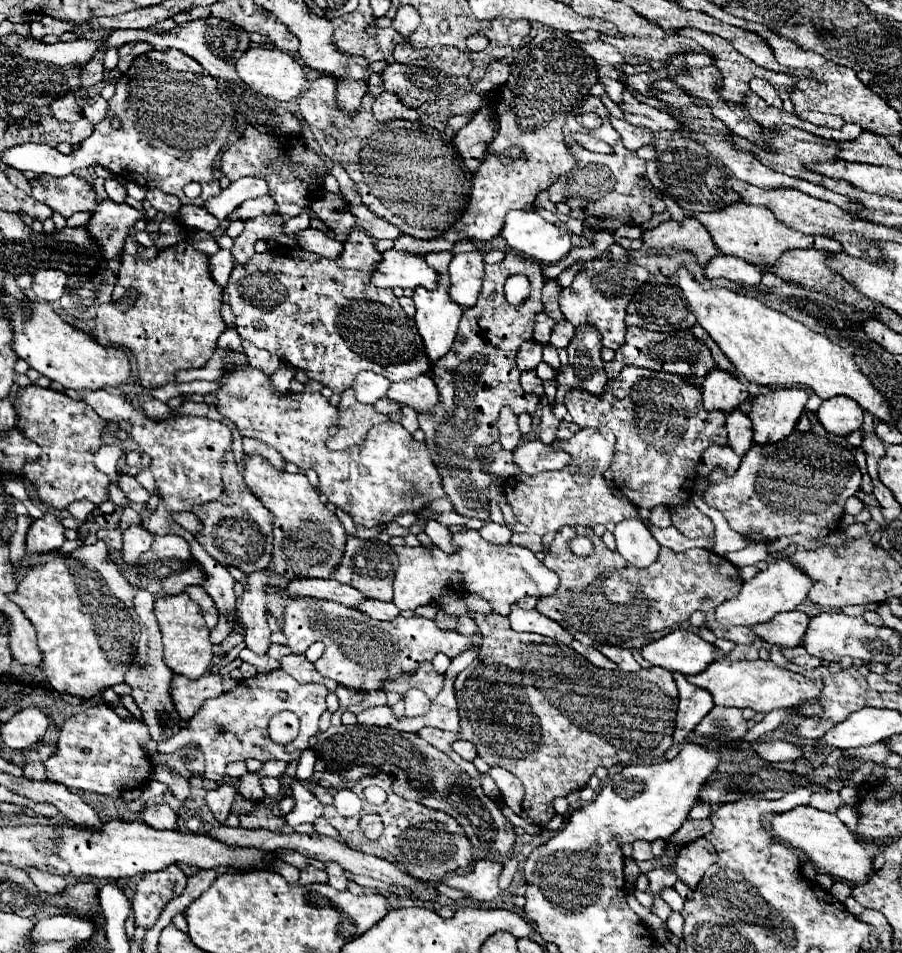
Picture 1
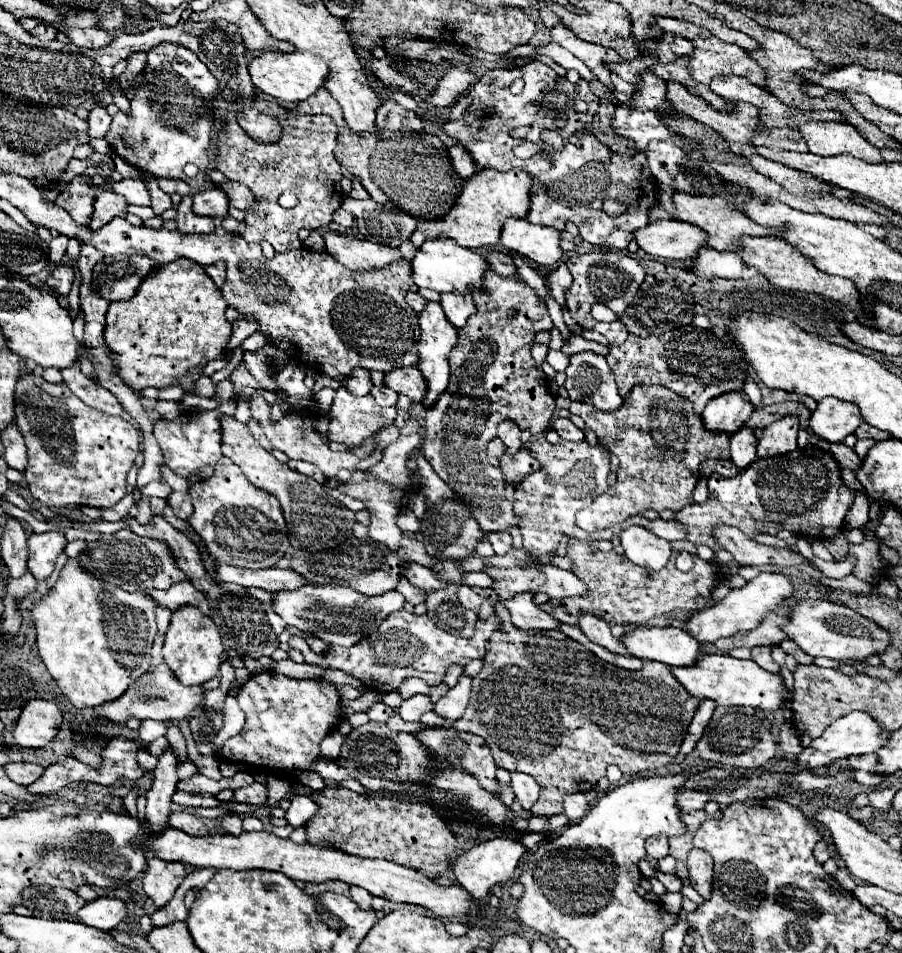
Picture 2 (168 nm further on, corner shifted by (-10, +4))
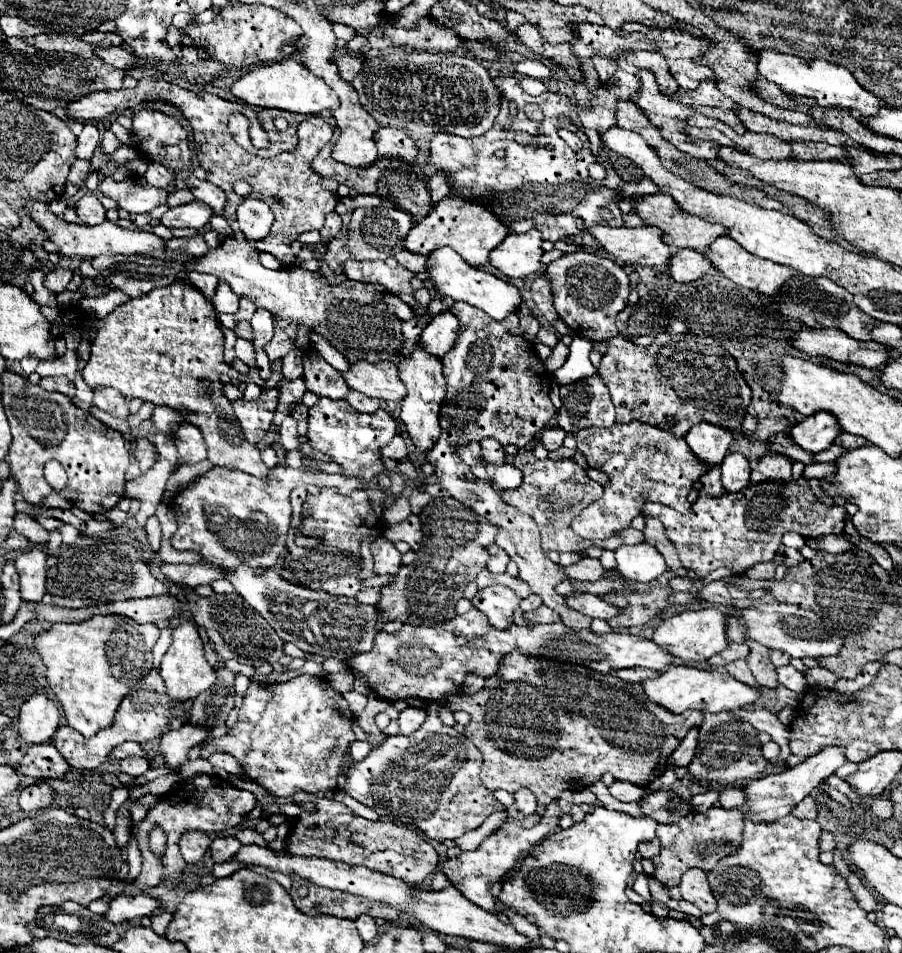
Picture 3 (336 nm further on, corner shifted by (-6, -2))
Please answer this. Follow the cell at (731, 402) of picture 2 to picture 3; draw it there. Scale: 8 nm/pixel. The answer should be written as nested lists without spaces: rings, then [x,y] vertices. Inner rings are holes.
[[[702,422],[696,424],[684,440],[698,460],[702,460],[706,466],[718,466],[728,454],[728,446],[734,438],[726,430]]]

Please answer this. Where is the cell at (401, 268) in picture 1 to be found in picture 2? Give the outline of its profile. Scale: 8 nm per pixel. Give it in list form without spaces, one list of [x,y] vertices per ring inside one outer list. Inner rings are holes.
[[[426,240],[412,258],[412,282],[418,288],[430,288],[436,292],[464,292],[466,288],[480,290],[488,264],[474,250],[460,248],[454,240]]]

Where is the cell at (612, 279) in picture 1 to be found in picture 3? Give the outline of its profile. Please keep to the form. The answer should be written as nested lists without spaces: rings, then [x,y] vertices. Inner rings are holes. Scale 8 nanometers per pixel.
[[[572,252],[550,262],[546,278],[552,288],[554,308],[574,334],[592,342],[608,342],[618,334],[616,316],[626,308],[630,294],[630,280],[620,264],[588,252]]]

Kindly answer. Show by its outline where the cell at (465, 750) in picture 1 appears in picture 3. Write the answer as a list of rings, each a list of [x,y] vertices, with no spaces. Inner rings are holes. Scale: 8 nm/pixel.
[[[428,712],[424,726],[420,730],[416,730],[416,734],[388,736],[362,762],[354,762],[348,768],[344,792],[348,792],[354,800],[362,802],[364,806],[372,808],[382,818],[388,818],[398,824],[414,826],[430,840],[438,840],[438,842],[444,842],[448,838],[456,840],[458,836],[470,832],[470,830],[476,830],[478,826],[482,826],[482,822],[492,812],[506,810],[506,806],[502,806],[492,796],[492,792],[488,792],[480,786],[478,774],[480,774],[482,758],[480,758],[480,752],[476,750],[476,746],[472,746],[472,742],[468,742],[468,738],[464,734],[452,736],[446,732],[456,732],[456,730],[446,726],[438,718],[438,712]]]

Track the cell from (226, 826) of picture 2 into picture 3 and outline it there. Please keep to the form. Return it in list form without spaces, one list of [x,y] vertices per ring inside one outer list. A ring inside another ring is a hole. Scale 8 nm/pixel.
[[[214,838],[212,840],[212,846],[210,846],[210,854],[212,854],[212,860],[216,864],[222,864],[222,862],[228,862],[232,860],[232,856],[240,850],[240,842],[236,838]]]

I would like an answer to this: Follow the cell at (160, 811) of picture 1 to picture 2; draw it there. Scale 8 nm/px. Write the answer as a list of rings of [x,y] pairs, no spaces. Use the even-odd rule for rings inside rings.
[[[174,812],[168,816],[168,824],[172,828],[180,828],[182,832],[190,832],[192,836],[206,836],[208,828],[204,826],[202,818],[190,814],[190,812]]]

